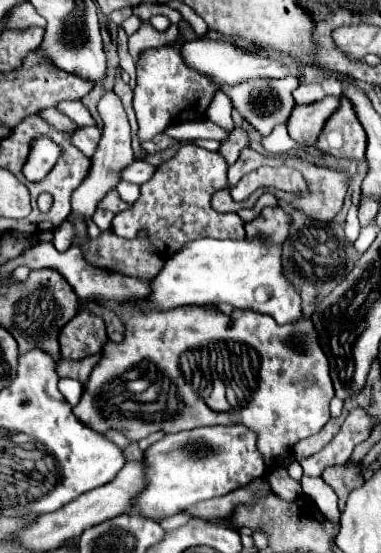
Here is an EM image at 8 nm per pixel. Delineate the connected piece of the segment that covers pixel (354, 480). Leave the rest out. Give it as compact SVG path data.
M346 463L346 465L334 465L334 467L326 467L320 475L338 495L338 503L340 503L340 511L344 509L344 503L350 495L352 489L360 487L364 483L362 473L360 473L360 463Z

